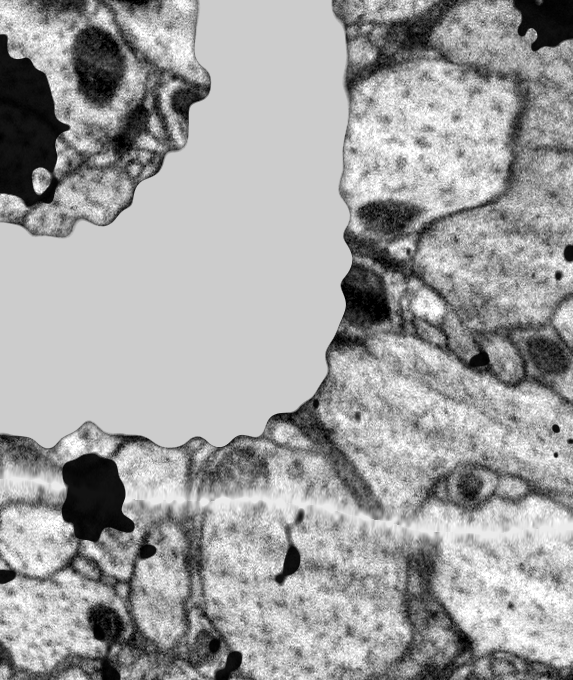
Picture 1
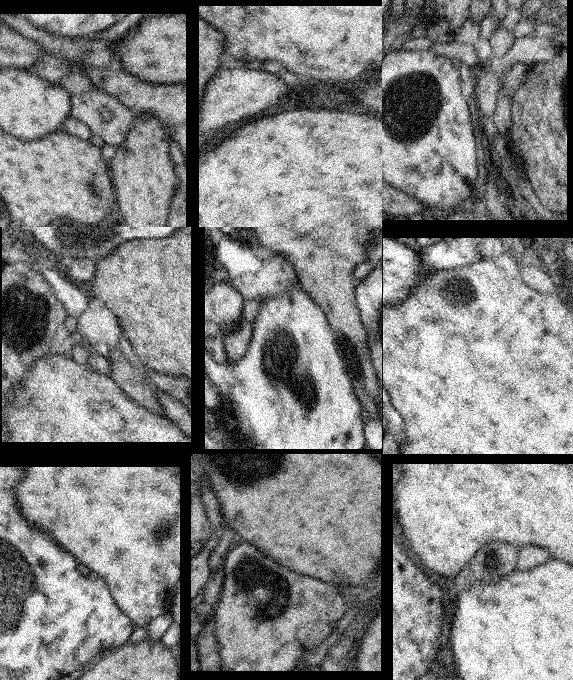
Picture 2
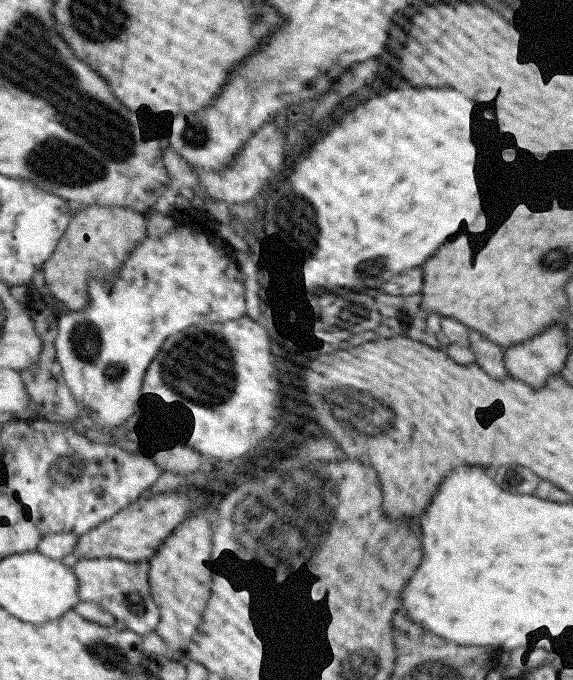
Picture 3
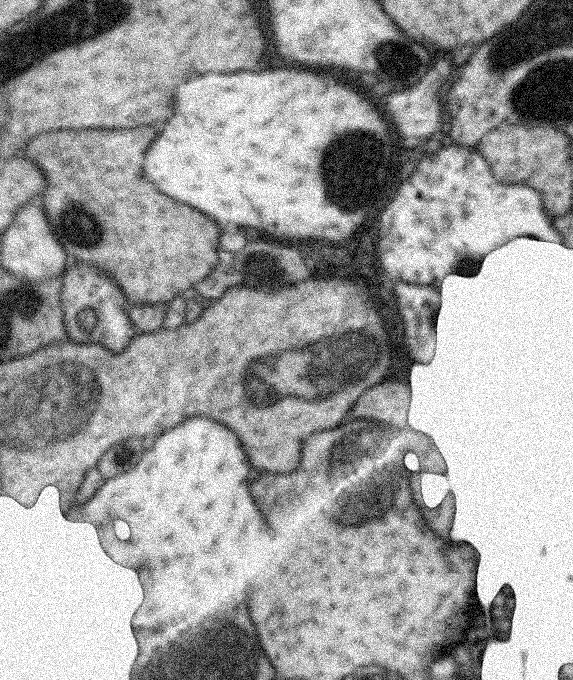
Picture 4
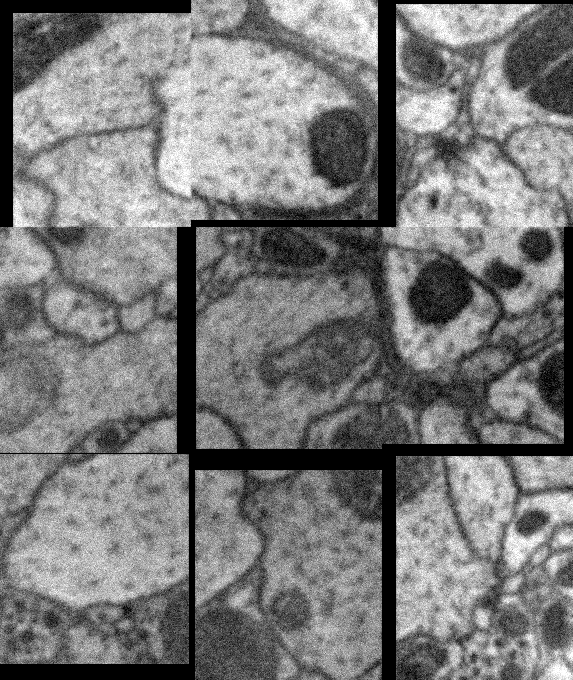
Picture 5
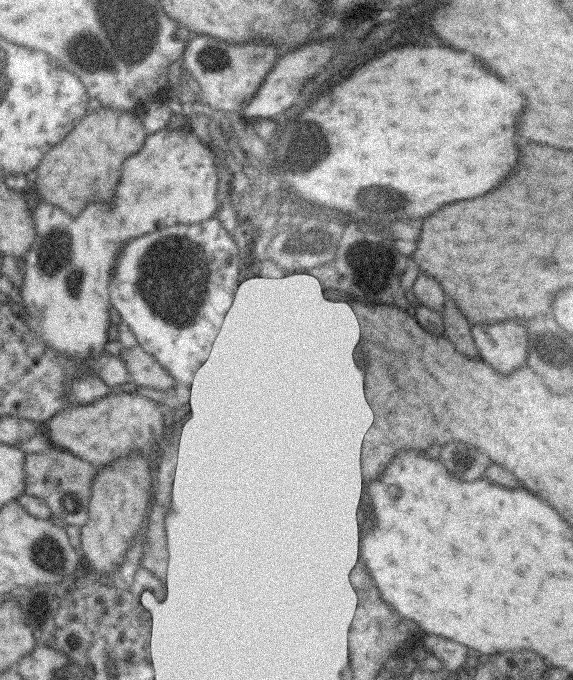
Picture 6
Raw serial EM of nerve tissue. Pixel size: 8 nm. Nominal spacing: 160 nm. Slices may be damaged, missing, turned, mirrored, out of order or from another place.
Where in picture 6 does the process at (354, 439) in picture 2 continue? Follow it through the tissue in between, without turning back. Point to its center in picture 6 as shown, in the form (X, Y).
(172, 181)

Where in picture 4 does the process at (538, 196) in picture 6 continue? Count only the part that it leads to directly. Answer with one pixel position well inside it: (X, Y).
(140, 234)

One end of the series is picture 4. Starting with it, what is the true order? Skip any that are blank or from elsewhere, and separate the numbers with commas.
4, 5, 3, 6, 1, 2

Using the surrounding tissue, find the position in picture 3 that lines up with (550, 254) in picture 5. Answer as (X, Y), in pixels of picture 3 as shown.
(69, 337)

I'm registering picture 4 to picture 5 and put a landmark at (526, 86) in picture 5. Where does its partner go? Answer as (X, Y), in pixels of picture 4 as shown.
(487, 97)

